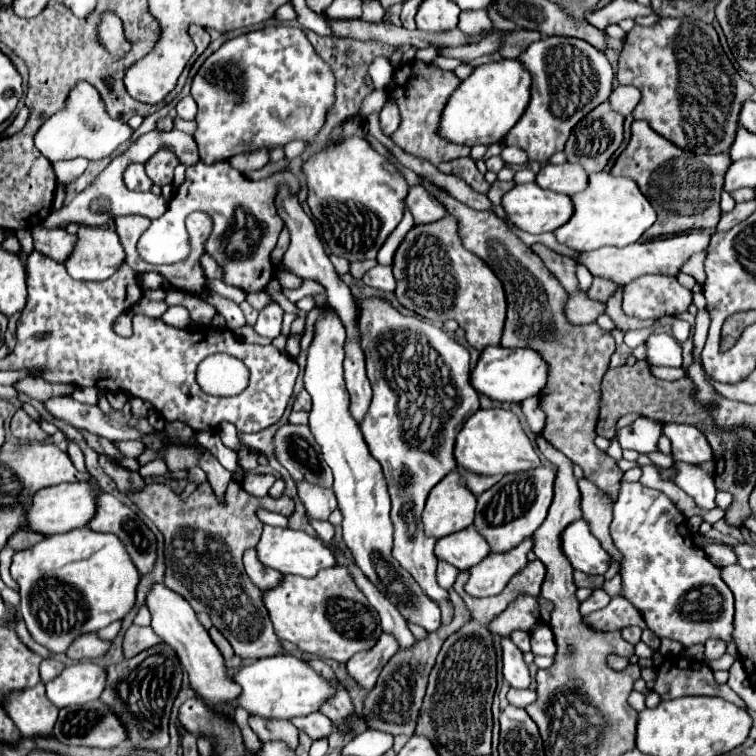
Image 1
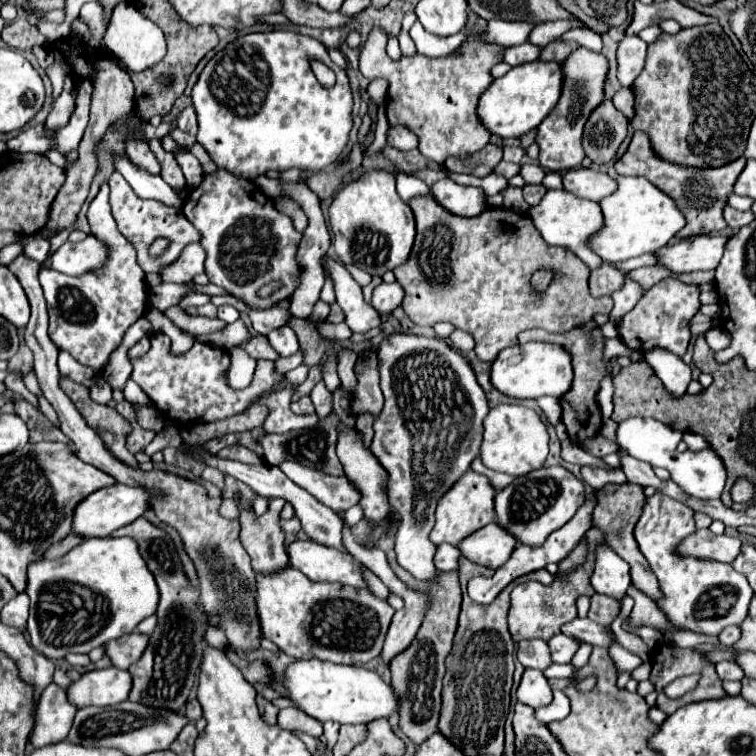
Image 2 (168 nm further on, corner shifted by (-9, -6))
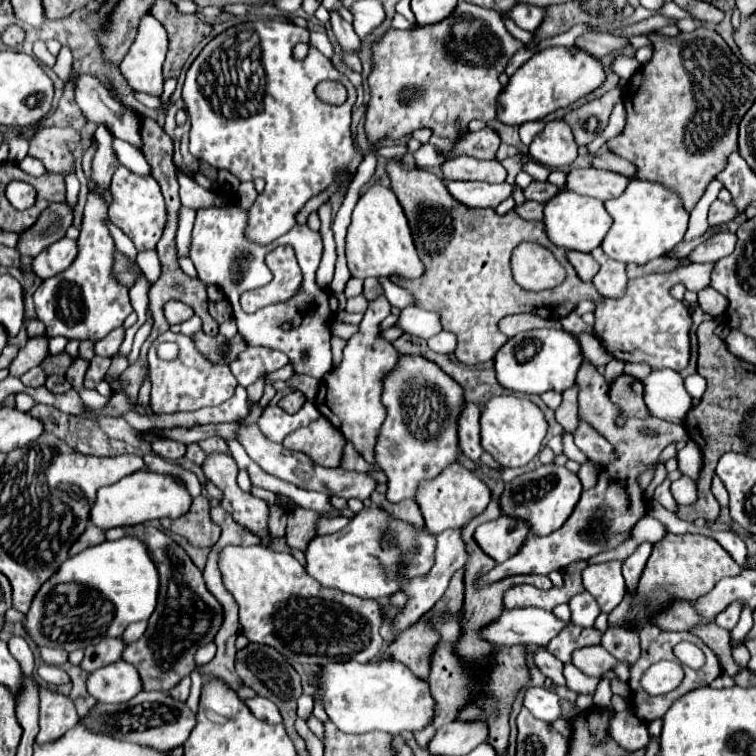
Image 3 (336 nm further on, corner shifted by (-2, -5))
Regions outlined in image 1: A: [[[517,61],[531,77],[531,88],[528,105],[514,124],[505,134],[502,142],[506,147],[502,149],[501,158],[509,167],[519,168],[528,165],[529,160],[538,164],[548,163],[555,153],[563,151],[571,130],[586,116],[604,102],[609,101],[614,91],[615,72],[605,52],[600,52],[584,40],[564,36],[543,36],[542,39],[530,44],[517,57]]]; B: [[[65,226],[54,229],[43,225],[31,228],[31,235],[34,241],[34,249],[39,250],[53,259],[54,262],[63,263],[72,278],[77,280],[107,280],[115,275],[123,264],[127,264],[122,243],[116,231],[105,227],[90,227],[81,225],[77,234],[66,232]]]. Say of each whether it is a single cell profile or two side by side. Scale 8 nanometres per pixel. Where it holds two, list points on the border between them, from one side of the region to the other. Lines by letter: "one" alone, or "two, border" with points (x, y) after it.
A: two, border (506, 146), (516, 146), (529, 159)
B: two, border (77, 234), (74, 248), (63, 263)

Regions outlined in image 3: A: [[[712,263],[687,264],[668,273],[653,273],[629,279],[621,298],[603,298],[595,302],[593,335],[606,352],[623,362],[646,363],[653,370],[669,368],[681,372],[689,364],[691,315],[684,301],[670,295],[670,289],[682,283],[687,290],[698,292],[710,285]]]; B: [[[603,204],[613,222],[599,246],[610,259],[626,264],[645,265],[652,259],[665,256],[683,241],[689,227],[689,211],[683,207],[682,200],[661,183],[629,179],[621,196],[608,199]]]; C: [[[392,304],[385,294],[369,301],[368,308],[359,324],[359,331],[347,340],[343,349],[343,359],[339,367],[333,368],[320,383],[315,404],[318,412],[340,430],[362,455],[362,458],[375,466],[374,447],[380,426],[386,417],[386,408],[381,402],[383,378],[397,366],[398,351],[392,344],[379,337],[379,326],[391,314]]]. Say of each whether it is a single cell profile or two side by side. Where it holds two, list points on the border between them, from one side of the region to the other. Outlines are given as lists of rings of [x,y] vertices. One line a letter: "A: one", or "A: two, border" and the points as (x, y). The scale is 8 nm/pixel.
A: one
B: one
C: one

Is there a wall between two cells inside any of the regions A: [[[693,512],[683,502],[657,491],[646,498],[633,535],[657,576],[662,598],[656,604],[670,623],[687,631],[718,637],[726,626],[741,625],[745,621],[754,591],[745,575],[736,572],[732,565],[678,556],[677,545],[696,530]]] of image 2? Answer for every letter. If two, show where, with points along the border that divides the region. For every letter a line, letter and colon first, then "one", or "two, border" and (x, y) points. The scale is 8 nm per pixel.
A: one

